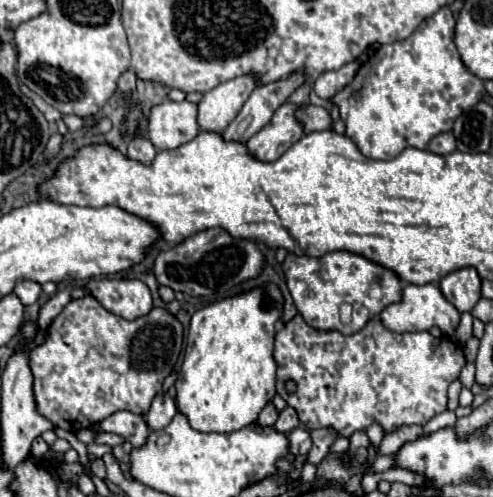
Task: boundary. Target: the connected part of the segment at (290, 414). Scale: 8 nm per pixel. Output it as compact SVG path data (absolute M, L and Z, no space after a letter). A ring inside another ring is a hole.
M286 406L282 412L280 412L280 416L278 416L278 420L276 420L276 430L280 430L280 432L292 432L296 426L300 426L300 422L298 422L298 414L296 414L296 410L292 408L292 406Z

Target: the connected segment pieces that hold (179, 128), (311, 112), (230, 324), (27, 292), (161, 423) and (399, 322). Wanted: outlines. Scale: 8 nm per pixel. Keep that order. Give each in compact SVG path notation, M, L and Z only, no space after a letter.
M164 100L150 108L146 136L158 150L172 150L184 142L190 142L196 134L196 104L188 100Z
M300 106L300 110L296 112L296 116L300 118L300 122L306 124L306 132L314 132L314 130L330 130L332 128L332 116L326 108L320 106Z
M264 282L262 286L212 302L194 312L190 320L182 370L176 380L178 410L188 418L194 430L220 434L242 430L244 426L256 422L260 410L274 398L276 394L276 360L272 354L276 334L274 324L282 318L282 306L284 306L282 290L272 282Z
M20 282L16 288L14 288L14 294L20 298L20 302L24 306L30 306L34 304L38 298L40 298L40 284L36 282Z
M158 394L150 406L150 412L146 416L146 424L150 430L162 430L170 424L170 420L176 414L176 404L168 394Z
M406 284L402 288L402 300L388 304L382 312L380 312L380 322L390 330L390 332L422 332L422 330L430 330L432 326L438 326L444 334L452 334L458 326L460 314L458 310L444 298L444 294L440 292L440 288L436 284L424 284L424 286L416 286L416 284Z

